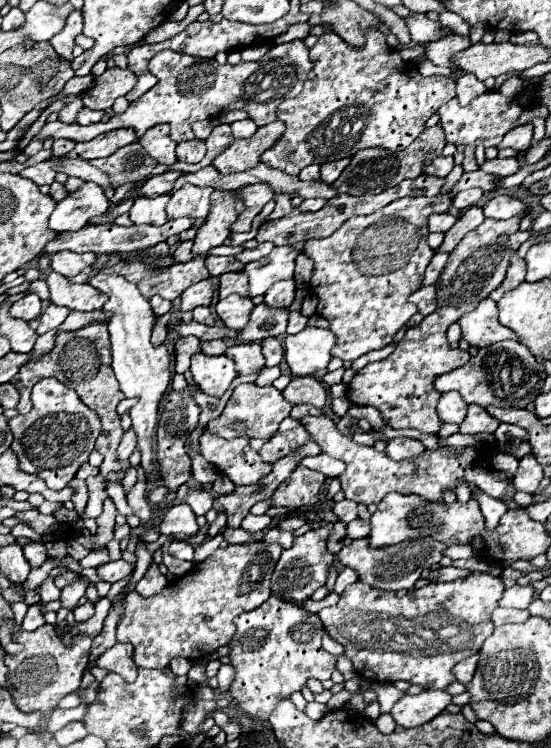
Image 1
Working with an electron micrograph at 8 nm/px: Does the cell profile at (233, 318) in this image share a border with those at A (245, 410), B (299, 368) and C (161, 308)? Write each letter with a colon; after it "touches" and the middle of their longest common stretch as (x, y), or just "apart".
A: apart
B: apart
C: apart

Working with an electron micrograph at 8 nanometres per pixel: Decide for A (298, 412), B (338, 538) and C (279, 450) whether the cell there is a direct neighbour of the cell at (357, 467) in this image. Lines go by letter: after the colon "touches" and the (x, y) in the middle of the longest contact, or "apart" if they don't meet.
A: touches (311, 415)
B: apart
C: touches (306, 430)

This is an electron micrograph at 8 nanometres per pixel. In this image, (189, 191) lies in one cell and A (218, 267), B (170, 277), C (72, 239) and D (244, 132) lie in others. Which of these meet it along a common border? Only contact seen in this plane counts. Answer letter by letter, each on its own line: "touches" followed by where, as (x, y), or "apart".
A: apart
B: apart
C: touches (181, 217)
D: apart

